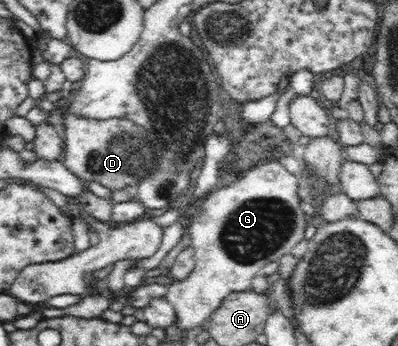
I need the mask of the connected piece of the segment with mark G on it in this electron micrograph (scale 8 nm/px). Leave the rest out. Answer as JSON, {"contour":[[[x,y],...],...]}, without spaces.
{"contour":[[[274,160],[243,172],[235,182],[202,199],[187,230],[195,254],[194,269],[187,278],[166,285],[165,298],[175,309],[177,325],[194,329],[209,321],[229,293],[248,290],[265,265],[292,253],[308,225],[298,190],[298,176]]]}

